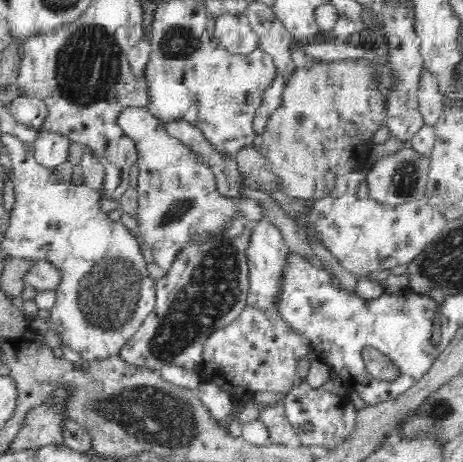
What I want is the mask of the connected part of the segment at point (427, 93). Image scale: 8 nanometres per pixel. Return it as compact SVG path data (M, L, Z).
M428 69L422 72L418 96L425 126L436 126L436 122L440 120L444 110L446 110L446 104L444 104L445 98L440 94L439 84L436 82L435 76Z

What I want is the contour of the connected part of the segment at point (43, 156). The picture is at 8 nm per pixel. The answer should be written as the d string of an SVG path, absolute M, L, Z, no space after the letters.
M40 130L32 144L37 164L52 172L67 160L69 144L69 139L57 132Z

